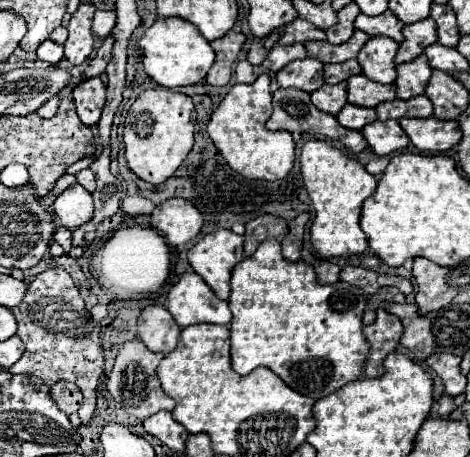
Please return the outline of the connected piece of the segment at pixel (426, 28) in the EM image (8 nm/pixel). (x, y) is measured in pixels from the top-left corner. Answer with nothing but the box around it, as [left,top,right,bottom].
[395,17,437,63]

